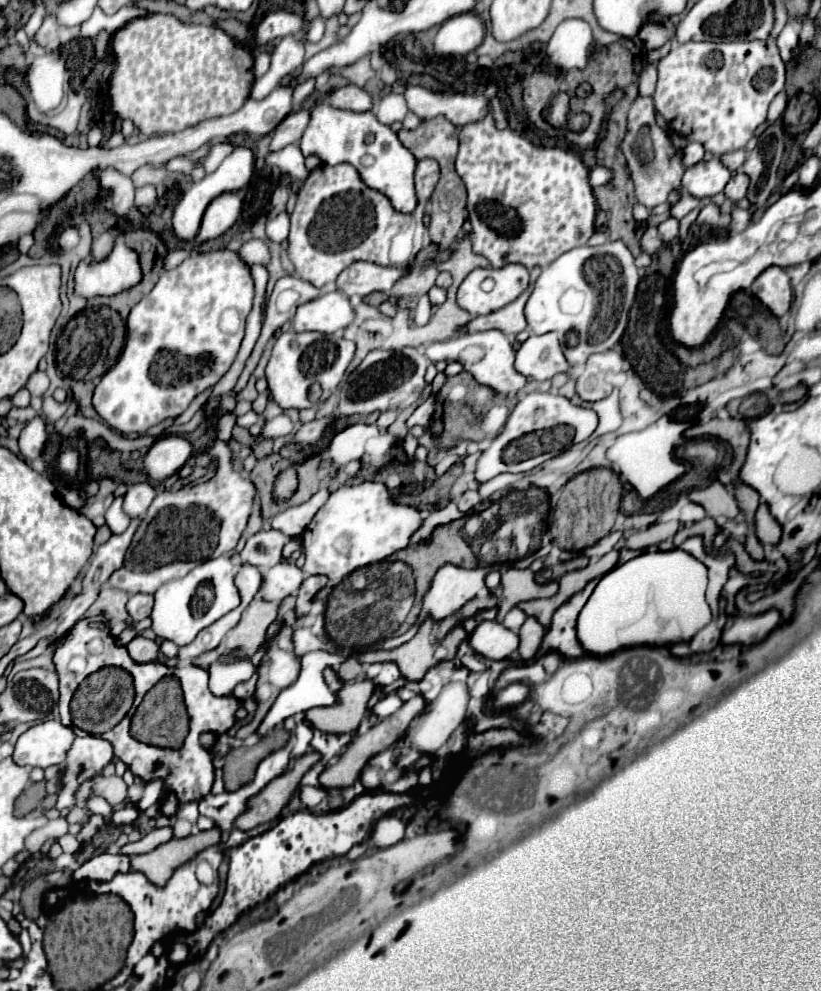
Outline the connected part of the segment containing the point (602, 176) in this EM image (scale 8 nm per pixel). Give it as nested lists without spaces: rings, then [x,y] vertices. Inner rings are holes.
[[[594,167],[590,171],[590,185],[592,187],[602,187],[612,181],[612,173],[606,167]]]

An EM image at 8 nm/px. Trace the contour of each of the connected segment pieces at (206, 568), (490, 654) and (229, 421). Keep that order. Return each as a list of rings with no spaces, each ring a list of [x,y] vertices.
[[[220,555],[216,559],[208,559],[194,567],[188,575],[180,579],[172,579],[164,583],[154,593],[154,609],[152,609],[152,631],[160,639],[170,639],[176,645],[188,645],[204,627],[218,621],[224,613],[232,611],[240,601],[236,585],[234,585],[236,567],[232,565],[228,555]]]
[[[482,621],[468,635],[468,645],[482,657],[500,661],[518,649],[518,635],[498,621]]]
[[[226,411],[224,415],[220,415],[218,417],[218,439],[228,443],[232,439],[234,423],[236,423],[236,413],[234,411]]]

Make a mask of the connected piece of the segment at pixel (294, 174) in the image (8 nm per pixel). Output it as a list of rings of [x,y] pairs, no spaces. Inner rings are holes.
[[[288,145],[282,151],[268,153],[266,163],[278,167],[282,173],[288,173],[292,179],[304,181],[308,177],[308,171],[304,167],[304,155],[298,145]]]

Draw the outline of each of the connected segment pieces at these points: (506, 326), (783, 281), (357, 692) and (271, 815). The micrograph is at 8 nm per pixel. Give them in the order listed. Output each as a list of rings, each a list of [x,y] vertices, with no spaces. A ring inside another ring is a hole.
[[[530,289],[524,291],[516,301],[508,303],[508,307],[502,307],[500,311],[492,311],[488,315],[474,317],[468,321],[464,327],[458,329],[460,333],[472,333],[472,331],[486,331],[486,329],[498,329],[506,335],[516,335],[526,329],[526,319],[524,319],[524,305],[528,301]]]
[[[768,267],[768,271],[762,271],[750,289],[776,317],[788,315],[792,303],[790,277],[782,267]]]
[[[370,679],[344,683],[336,693],[336,703],[330,707],[312,707],[306,711],[306,721],[324,733],[352,733],[364,719],[374,683]]]
[[[308,751],[302,757],[298,757],[288,771],[274,777],[258,795],[248,799],[246,811],[236,817],[234,827],[242,829],[242,831],[248,831],[248,829],[252,829],[260,823],[274,821],[280,815],[282,807],[290,801],[290,797],[296,791],[296,787],[298,787],[300,779],[304,777],[304,773],[318,759],[320,759],[320,755],[316,751]]]

